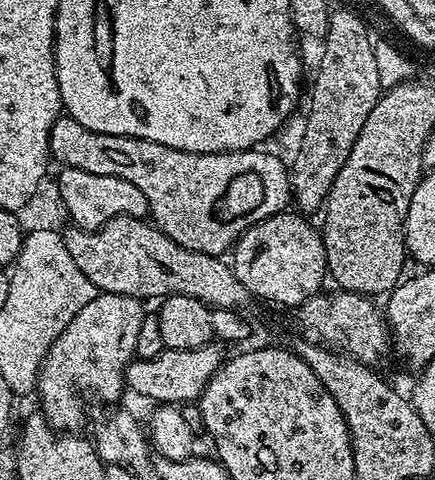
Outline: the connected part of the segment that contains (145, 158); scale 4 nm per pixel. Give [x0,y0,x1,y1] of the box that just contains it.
[48,118,293,257]

